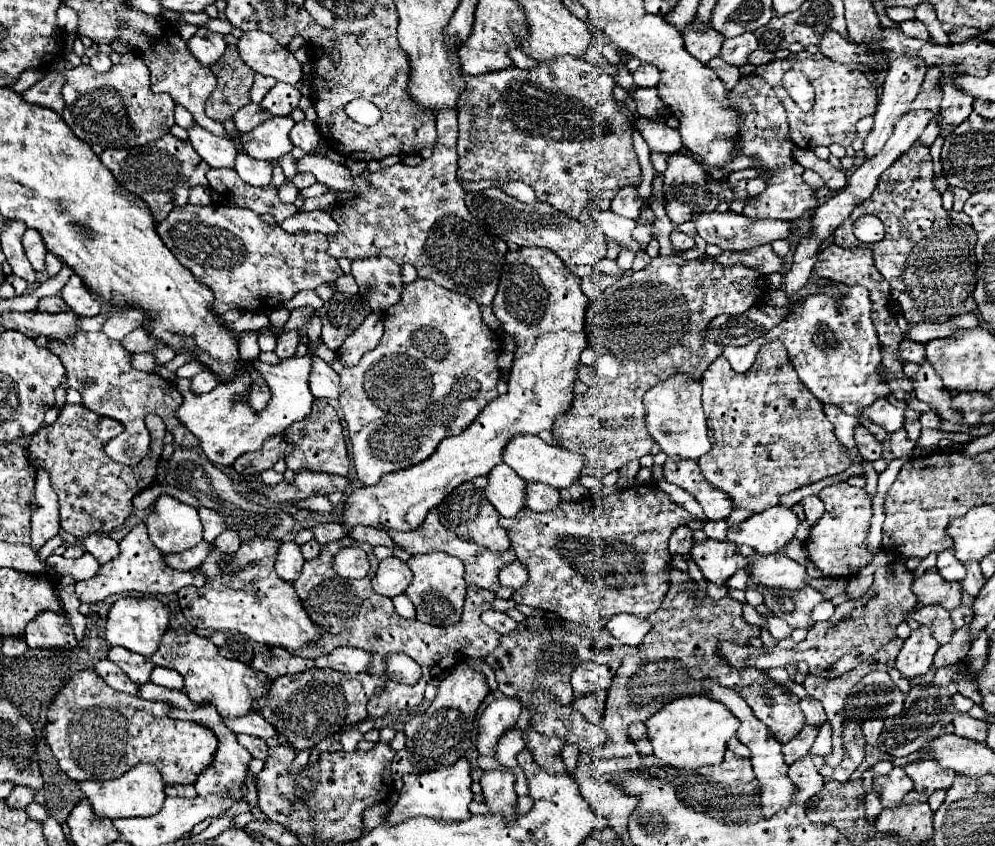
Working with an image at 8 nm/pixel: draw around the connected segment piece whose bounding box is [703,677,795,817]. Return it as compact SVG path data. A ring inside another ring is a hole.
M705 677L705 681L703 681L703 691L707 693L707 697L711 697L711 699L715 699L715 701L721 701L723 705L727 705L727 707L733 711L733 715L741 721L741 727L737 729L735 737L737 737L743 745L747 745L747 747L751 749L751 765L753 765L753 771L755 771L757 781L761 783L761 807L763 807L763 815L765 815L765 817L771 817L771 815L777 813L779 809L789 807L791 801L793 801L795 789L793 789L793 783L789 781L789 775L787 775L787 765L785 765L785 761L783 761L781 743L775 739L775 735L769 731L769 727L765 727L765 723L761 723L761 721L753 715L751 707L739 697L739 693L735 693L735 691L729 689L729 687L723 687L721 683L717 683L717 681L709 679L709 677Z

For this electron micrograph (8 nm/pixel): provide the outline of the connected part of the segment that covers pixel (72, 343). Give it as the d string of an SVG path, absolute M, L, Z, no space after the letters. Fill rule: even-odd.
M77 331L63 341L49 337L47 347L65 365L69 387L77 389L81 393L87 409L91 409L99 415L117 419L123 425L123 433L105 443L105 453L115 463L137 465L141 461L141 457L147 455L147 427L143 423L147 413L157 413L163 419L163 423L175 437L177 445L197 447L197 439L175 417L177 405L181 405L181 401L183 401L183 397L175 389L175 385L171 381L163 381L157 375L133 369L131 361L129 361L131 353L127 353L117 341L109 339L103 331L97 331L97 333Z

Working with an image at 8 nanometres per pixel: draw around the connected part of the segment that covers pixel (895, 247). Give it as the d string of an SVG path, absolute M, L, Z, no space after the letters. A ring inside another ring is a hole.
M913 145L913 149L909 149L909 153L905 157L901 157L901 161L897 161L897 165L891 165L889 169L885 169L873 195L853 209L851 217L835 229L833 237L835 237L835 243L841 247L846 247L845 245L849 245L851 248L866 247L873 251L877 271L889 281L891 295L893 295L893 299L897 299L901 313L909 323L917 323L917 321L941 323L941 321L947 321L949 317L975 311L975 301L973 301L971 293L973 293L975 281L977 281L975 279L977 263L975 263L975 251L973 251L977 237L969 225L953 221L941 207L941 195L935 193L935 189L933 189L933 161L931 161L927 147ZM867 213L877 215L885 225L885 239L879 243L855 242L853 221Z

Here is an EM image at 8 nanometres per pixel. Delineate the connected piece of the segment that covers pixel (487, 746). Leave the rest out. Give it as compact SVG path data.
M503 697L495 699L487 705L483 715L479 717L479 735L477 735L477 749L481 755L495 757L497 741L515 727L521 713L521 701L517 697Z

